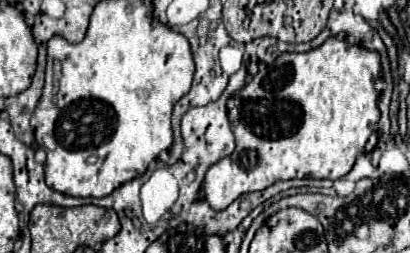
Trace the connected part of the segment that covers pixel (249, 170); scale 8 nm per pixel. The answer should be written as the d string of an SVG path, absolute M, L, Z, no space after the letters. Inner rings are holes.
M330 37L326 39L320 47L308 51L308 53L282 53L272 65L262 65L260 71L252 77L250 83L246 83L232 99L232 105L230 105L230 111L228 111L228 117L230 117L230 123L232 123L232 131L236 135L236 149L232 155L220 159L218 163L214 163L208 171L206 171L206 179L204 179L204 193L206 193L206 201L210 203L212 209L220 211L220 209L226 209L234 199L238 199L240 195L244 193L252 193L252 191L262 191L266 187L270 187L272 183L280 181L280 179L304 179L304 177L312 177L312 179L340 179L344 177L358 155L364 153L364 145L368 141L368 137L372 135L372 131L376 131L376 123L380 119L380 111L378 111L378 91L374 87L376 79L380 77L382 69L380 69L380 55L376 51L368 51L360 45L350 45L346 41L340 41L336 37Z

